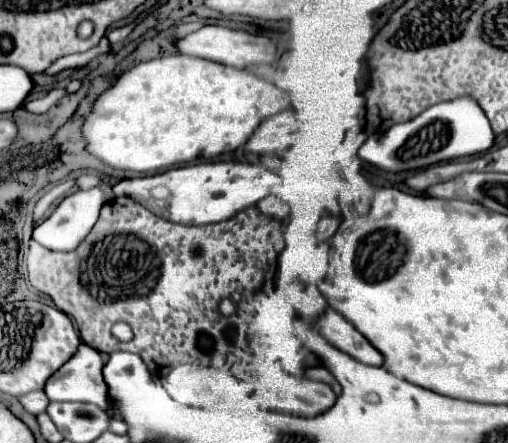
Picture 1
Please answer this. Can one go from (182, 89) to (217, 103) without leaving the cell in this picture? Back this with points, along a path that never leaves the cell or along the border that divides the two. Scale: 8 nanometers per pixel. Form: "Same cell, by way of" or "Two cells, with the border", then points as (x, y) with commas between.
Same cell, by way of (199, 93)

